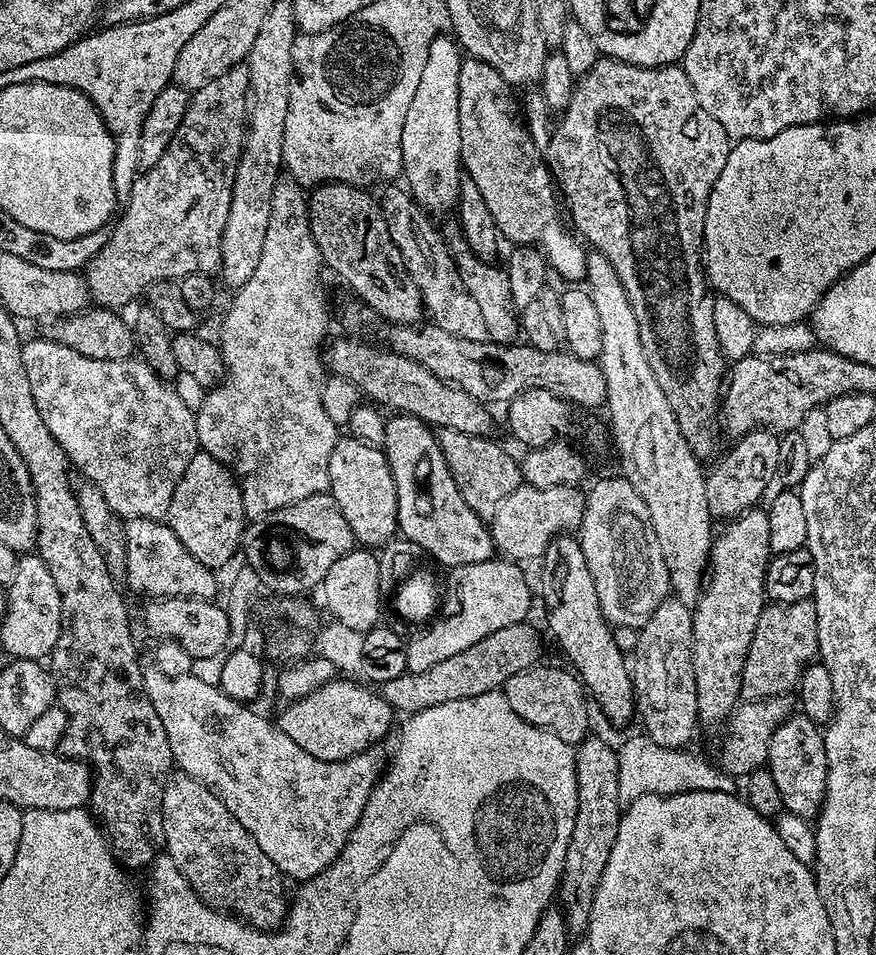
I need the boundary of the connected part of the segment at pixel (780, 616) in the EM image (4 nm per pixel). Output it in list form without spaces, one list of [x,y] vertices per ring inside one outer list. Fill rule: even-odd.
[[[811,599],[765,606],[758,618],[758,626],[754,626],[754,638],[746,654],[741,697],[744,700],[765,700],[791,693],[799,685],[805,666],[817,659],[819,651],[818,610]]]

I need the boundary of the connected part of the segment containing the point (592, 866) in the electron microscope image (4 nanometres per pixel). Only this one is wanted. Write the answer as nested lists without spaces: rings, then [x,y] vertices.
[[[596,734],[589,735],[588,739],[575,745],[575,749],[578,806],[574,818],[574,830],[566,846],[564,869],[560,875],[558,904],[568,923],[569,933],[584,934],[588,930],[590,910],[594,906],[594,894],[598,890],[598,882],[602,882],[606,862],[610,862],[610,850],[614,846],[614,838],[618,838],[622,805],[618,798],[617,749],[611,748],[606,741],[599,740]]]

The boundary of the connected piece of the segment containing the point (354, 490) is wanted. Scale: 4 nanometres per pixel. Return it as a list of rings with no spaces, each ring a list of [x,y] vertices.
[[[341,435],[334,446],[334,454],[330,454],[330,495],[338,502],[342,518],[350,522],[357,545],[383,546],[397,535],[398,494],[392,467],[380,448],[350,435]]]

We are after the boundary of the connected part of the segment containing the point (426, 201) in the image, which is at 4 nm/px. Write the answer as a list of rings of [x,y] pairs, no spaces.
[[[441,34],[434,38],[434,42],[430,42],[430,54],[418,82],[418,91],[406,109],[406,122],[402,122],[402,180],[412,193],[413,200],[429,214],[451,213],[460,201],[462,134],[458,126],[458,74],[461,59],[462,49],[451,35]]]

